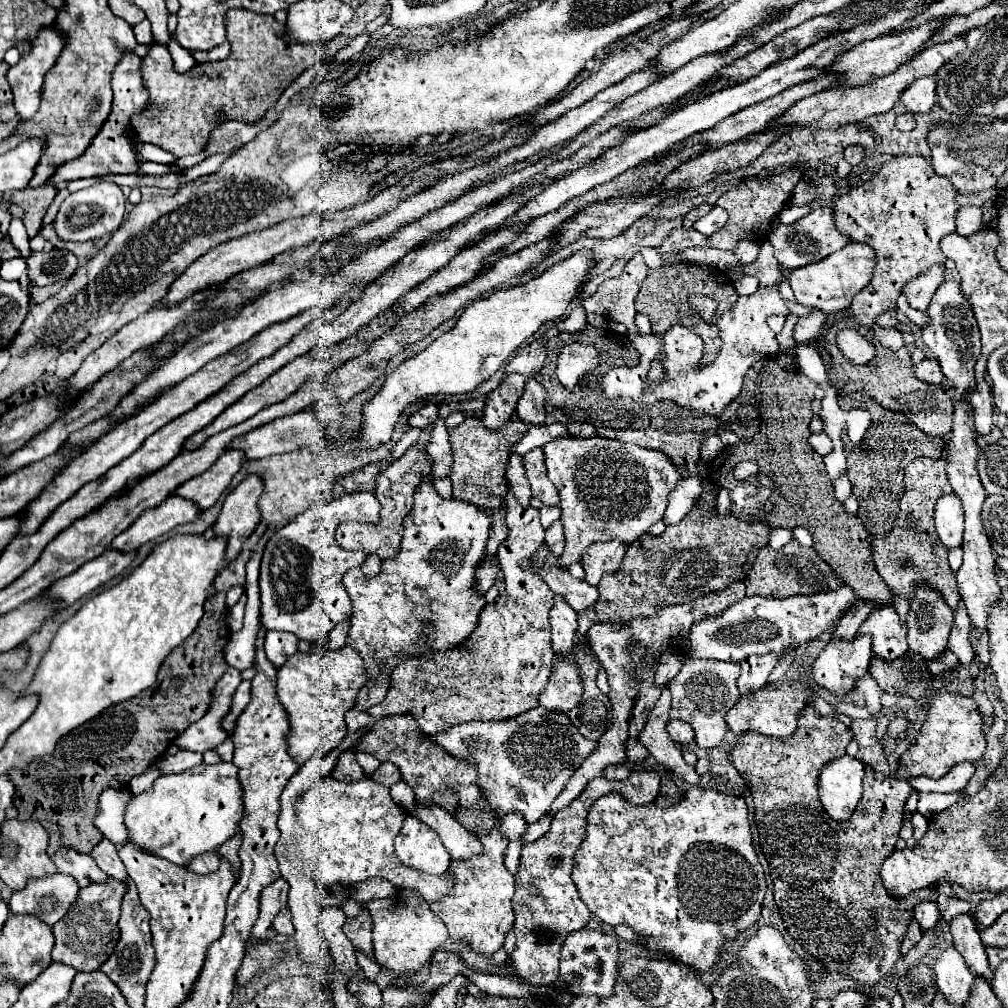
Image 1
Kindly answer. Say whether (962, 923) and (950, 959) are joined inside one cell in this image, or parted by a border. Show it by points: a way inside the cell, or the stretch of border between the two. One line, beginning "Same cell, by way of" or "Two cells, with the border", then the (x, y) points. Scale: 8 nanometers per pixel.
Two cells, with the border (954, 945), (955, 948), (957, 948), (957, 950), (961, 953), (961, 956), (965, 959), (966, 965), (969, 966), (969, 968), (978, 975)

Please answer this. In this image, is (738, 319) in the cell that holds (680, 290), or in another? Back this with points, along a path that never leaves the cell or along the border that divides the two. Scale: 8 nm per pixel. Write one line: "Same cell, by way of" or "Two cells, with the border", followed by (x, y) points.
Two cells, with the border (723, 313), (729, 311), (735, 305), (735, 302), (737, 302), (737, 300)

